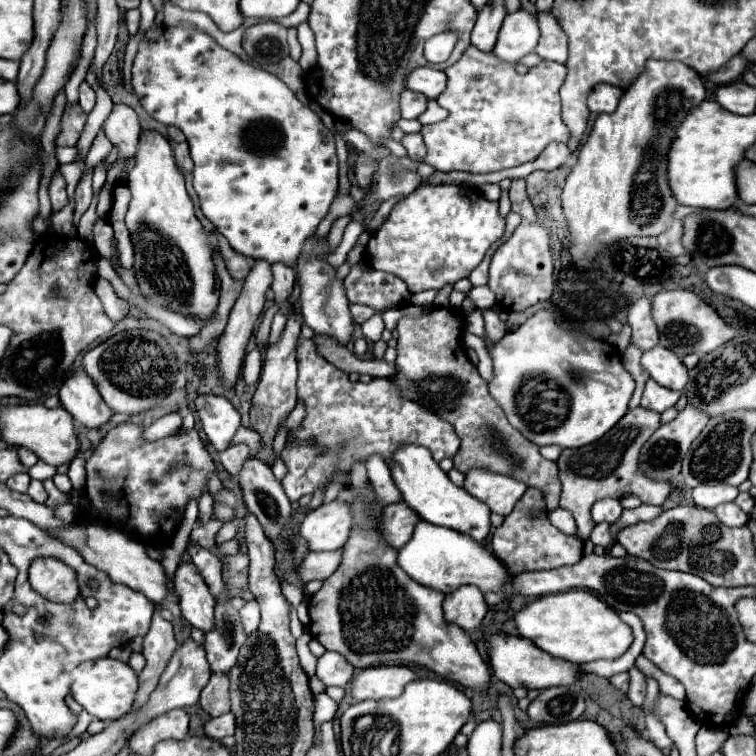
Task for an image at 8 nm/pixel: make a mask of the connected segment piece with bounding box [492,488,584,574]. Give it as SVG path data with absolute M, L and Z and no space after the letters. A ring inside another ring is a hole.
M528 488L524 496L518 500L514 510L504 518L504 524L492 534L494 554L508 566L512 572L528 572L528 570L550 570L568 564L576 564L582 558L584 542L560 532L554 528L546 516L548 508L544 502L544 494L538 488ZM532 510L538 510L536 516L530 516Z

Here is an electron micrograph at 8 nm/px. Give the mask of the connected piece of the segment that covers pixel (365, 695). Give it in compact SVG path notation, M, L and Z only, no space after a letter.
M370 666L354 676L352 698L356 702L396 698L414 678L416 674L406 666Z

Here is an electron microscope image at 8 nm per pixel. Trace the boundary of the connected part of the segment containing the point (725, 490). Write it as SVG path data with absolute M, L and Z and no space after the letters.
M700 484L698 488L692 490L694 504L708 510L716 508L722 502L732 502L736 496L738 496L738 488L728 484Z

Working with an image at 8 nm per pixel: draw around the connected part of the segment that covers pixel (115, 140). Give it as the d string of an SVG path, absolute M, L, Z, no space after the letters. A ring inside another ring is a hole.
M114 104L102 130L108 136L108 140L114 146L118 146L118 158L134 158L142 128L136 112L130 106Z

